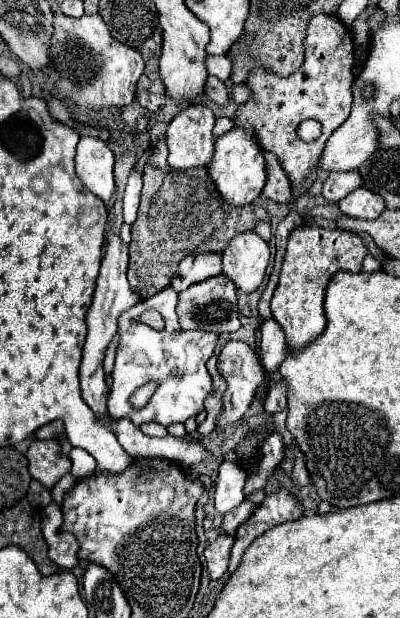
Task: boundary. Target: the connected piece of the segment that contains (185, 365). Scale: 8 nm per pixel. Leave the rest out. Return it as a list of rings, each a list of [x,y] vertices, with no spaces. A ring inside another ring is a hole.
[[[172,287],[144,299],[140,305],[124,311],[118,319],[120,345],[116,351],[116,363],[112,369],[112,387],[108,393],[108,413],[112,417],[130,417],[136,427],[142,423],[160,423],[164,427],[172,423],[184,423],[204,409],[204,399],[212,393],[212,379],[206,369],[208,357],[214,353],[218,335],[208,331],[182,331],[176,315],[178,293]],[[146,309],[154,309],[164,319],[164,329],[156,331],[146,323],[136,321]],[[148,381],[160,381],[148,405],[142,409],[132,409],[130,395]]]

